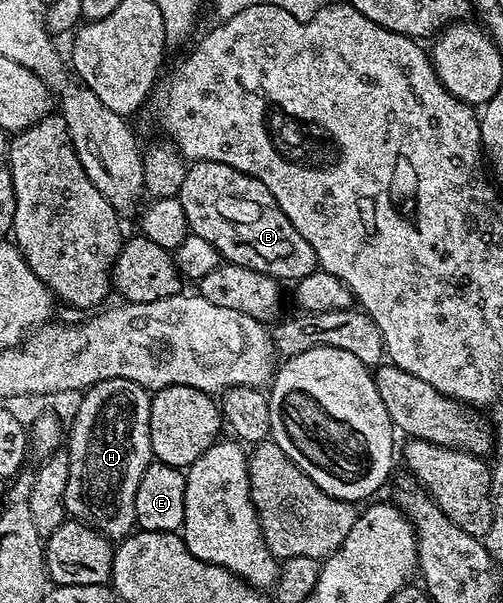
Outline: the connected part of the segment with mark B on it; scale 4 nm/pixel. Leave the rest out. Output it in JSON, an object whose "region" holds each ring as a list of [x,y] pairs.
{"region":[[[192,162],[187,165],[184,184],[180,184],[178,202],[184,208],[184,216],[190,225],[190,233],[208,240],[212,248],[216,248],[219,259],[231,262],[244,268],[252,268],[256,272],[264,272],[279,280],[297,280],[308,276],[318,266],[316,256],[312,252],[312,244],[296,232],[292,220],[284,216],[280,204],[264,188],[260,180],[219,162]]]}

